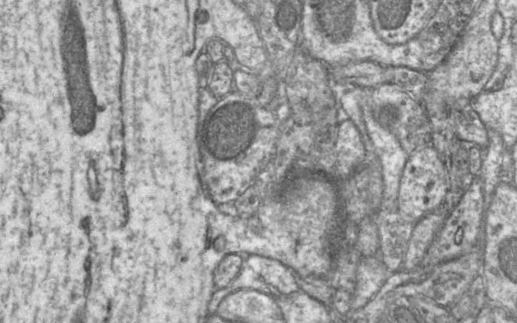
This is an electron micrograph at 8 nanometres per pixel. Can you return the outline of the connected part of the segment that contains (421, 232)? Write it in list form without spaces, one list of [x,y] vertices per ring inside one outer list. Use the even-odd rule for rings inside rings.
[[[449,189],[441,205],[425,214],[415,223],[403,259],[402,269],[411,271],[420,266],[434,237],[444,224],[448,214],[461,199],[463,193],[464,191],[450,191]]]

